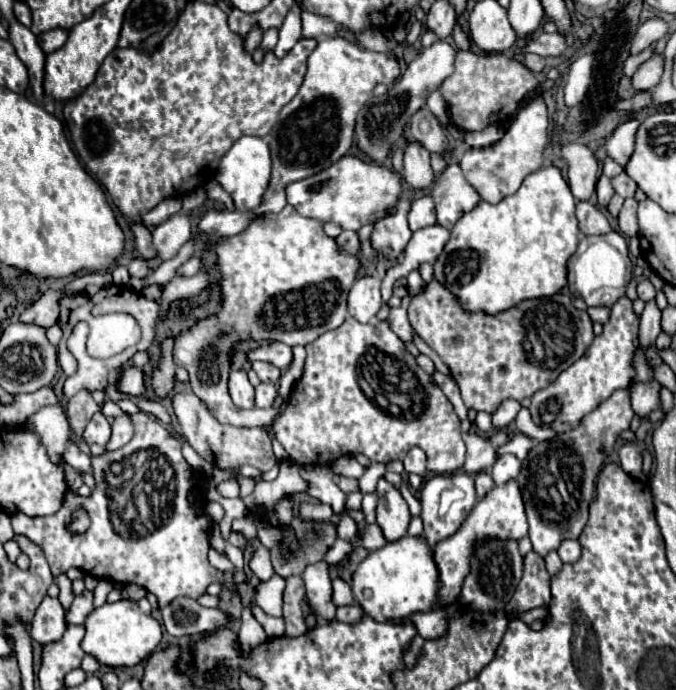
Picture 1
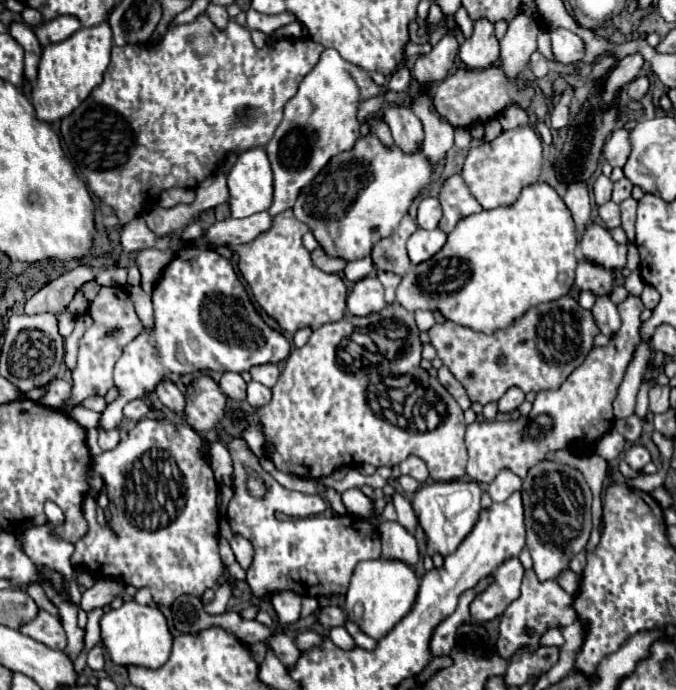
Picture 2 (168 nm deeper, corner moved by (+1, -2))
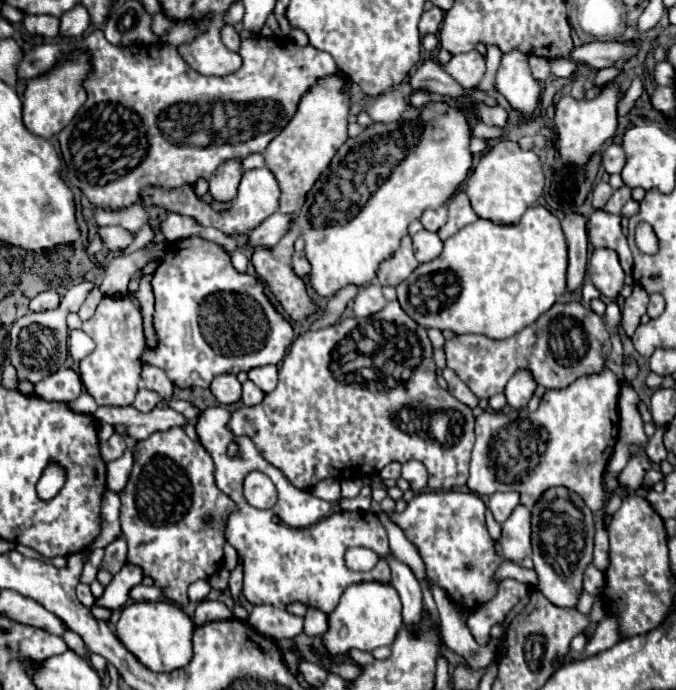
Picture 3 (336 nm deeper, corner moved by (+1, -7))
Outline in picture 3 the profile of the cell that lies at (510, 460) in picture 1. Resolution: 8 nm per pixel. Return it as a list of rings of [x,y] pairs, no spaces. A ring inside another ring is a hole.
[[[508,491],[508,493],[494,493],[494,495],[490,497],[488,507],[490,507],[490,511],[494,513],[494,519],[496,519],[498,523],[502,523],[502,521],[508,519],[508,515],[514,511],[514,507],[516,507],[518,503],[520,503],[520,501],[518,501],[516,491]]]

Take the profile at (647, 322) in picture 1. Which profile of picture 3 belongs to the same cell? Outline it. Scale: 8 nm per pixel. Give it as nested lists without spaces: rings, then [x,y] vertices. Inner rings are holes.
[[[550,487],[532,507],[532,561],[538,575],[536,589],[558,607],[574,607],[582,591],[582,573],[592,563],[592,509],[566,487]]]

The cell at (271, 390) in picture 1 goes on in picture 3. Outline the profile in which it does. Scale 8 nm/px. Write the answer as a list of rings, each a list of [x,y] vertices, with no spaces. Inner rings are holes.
[[[246,381],[242,385],[242,401],[246,407],[260,405],[262,399],[264,399],[264,391],[260,391],[260,387],[256,387],[252,381]]]

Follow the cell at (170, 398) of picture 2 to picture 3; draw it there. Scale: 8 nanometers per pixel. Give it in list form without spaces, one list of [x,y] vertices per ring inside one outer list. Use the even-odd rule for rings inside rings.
[[[146,365],[142,369],[142,381],[146,385],[146,389],[150,391],[156,391],[160,397],[172,397],[172,389],[174,385],[170,383],[170,379],[166,377],[166,373],[158,367],[152,367],[152,365]]]

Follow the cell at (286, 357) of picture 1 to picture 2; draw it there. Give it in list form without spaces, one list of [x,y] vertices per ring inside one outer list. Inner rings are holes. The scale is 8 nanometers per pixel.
[[[186,242],[176,258],[164,268],[160,280],[154,286],[152,292],[152,304],[154,304],[154,328],[144,328],[140,336],[136,336],[122,352],[120,360],[114,368],[114,384],[120,388],[120,398],[112,402],[102,414],[100,414],[100,428],[114,430],[120,420],[124,418],[122,408],[126,402],[134,398],[144,398],[144,392],[154,390],[156,384],[166,374],[194,374],[194,372],[244,372],[252,366],[262,364],[280,364],[288,358],[292,344],[282,332],[276,332],[270,328],[262,316],[258,314],[256,306],[252,304],[246,288],[238,280],[232,262],[228,258],[222,258],[216,250],[206,248],[200,250],[194,242]]]

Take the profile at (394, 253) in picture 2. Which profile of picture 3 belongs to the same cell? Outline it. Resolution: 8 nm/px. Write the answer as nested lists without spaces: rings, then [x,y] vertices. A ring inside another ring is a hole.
[[[406,235],[402,241],[400,241],[400,249],[384,259],[378,267],[378,279],[382,285],[400,285],[404,279],[408,279],[408,275],[418,267],[420,263],[416,261],[414,257],[414,249],[412,249],[412,239],[410,235]]]

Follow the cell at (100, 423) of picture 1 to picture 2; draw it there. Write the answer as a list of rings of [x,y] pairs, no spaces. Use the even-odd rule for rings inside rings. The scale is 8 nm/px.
[[[98,430],[98,432],[100,432],[98,442],[100,442],[102,450],[112,450],[112,448],[118,446],[118,442],[120,442],[118,430]]]

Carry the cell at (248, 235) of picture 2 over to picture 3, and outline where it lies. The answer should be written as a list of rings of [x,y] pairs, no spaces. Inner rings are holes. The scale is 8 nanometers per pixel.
[[[282,213],[270,215],[268,219],[264,219],[258,227],[254,227],[248,233],[248,245],[252,245],[252,247],[258,247],[258,245],[272,247],[272,245],[276,245],[282,239],[282,235],[286,233],[292,217],[294,215],[282,215]]]

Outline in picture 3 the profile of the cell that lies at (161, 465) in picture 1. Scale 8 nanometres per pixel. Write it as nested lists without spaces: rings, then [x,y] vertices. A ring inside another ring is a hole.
[[[172,427],[136,443],[134,467],[126,487],[120,491],[120,525],[128,543],[128,563],[142,567],[144,575],[152,577],[154,585],[162,589],[162,595],[180,607],[190,603],[186,593],[190,583],[210,579],[220,569],[222,547],[226,543],[226,519],[236,509],[234,503],[216,487],[214,471],[216,467],[208,451],[200,443],[188,439],[182,427]]]

